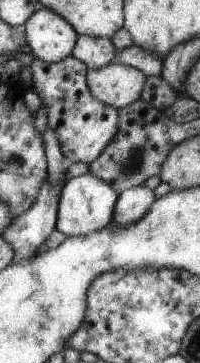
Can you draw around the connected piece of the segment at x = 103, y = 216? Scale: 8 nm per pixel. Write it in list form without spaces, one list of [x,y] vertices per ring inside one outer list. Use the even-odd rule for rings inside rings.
[[[88,172],[71,178],[61,190],[57,216],[58,230],[69,237],[88,236],[100,232],[111,224],[119,196],[117,190],[109,182]]]

